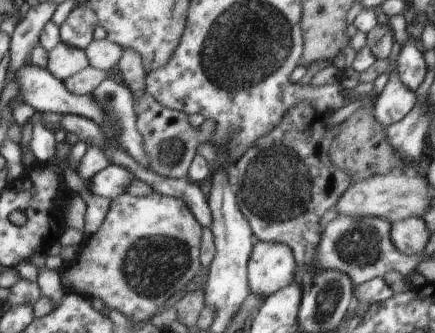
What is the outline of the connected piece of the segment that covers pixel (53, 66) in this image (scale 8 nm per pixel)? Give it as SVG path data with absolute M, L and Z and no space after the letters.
M62 41L48 51L47 70L59 80L64 81L88 66L89 61L83 49L70 47Z

